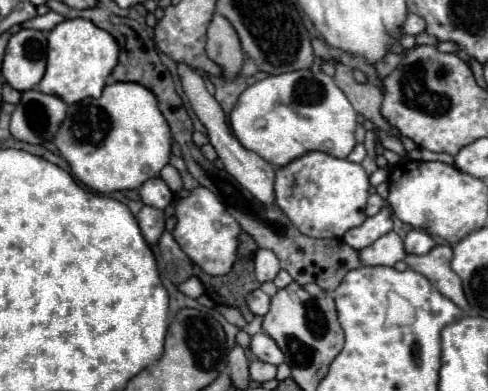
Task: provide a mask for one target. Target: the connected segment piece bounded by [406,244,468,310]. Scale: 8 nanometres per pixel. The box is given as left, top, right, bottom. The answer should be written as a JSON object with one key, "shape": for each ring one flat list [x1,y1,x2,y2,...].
{"shape":[[446,244,434,246,428,254,422,254,422,256,416,256,416,254,406,256,406,264,412,270,426,276,456,306,460,306,462,310,468,310,468,302,462,292,462,282,456,276,456,272,452,272,450,260,452,260,452,248]]}

